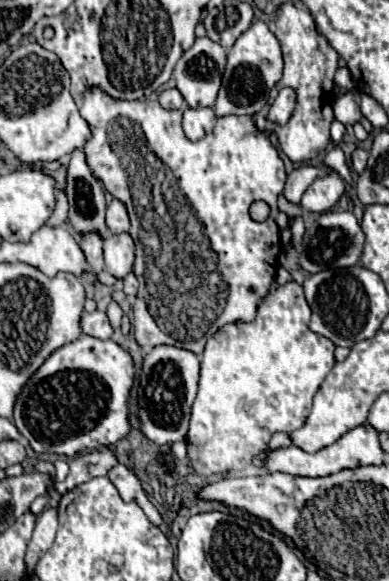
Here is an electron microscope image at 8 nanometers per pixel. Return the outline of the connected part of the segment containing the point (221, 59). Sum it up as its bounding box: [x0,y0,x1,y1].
[174,37,228,107]

